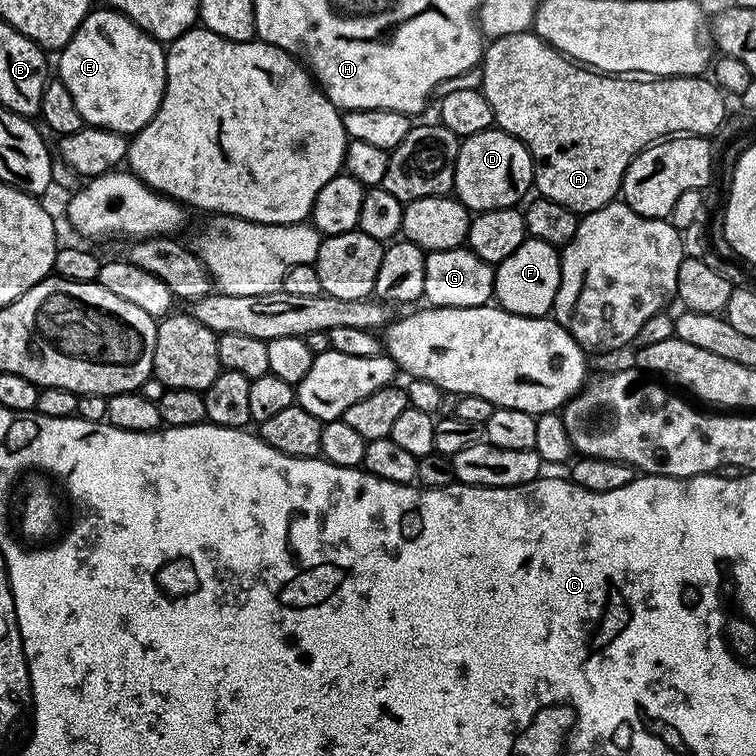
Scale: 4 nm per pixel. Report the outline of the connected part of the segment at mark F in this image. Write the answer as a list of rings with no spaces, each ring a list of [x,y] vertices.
[[[525,239],[524,244],[518,246],[514,254],[510,254],[510,258],[495,265],[495,270],[494,300],[499,307],[519,316],[548,316],[552,312],[552,303],[558,294],[558,282],[560,281],[560,252],[557,248],[541,240]]]

